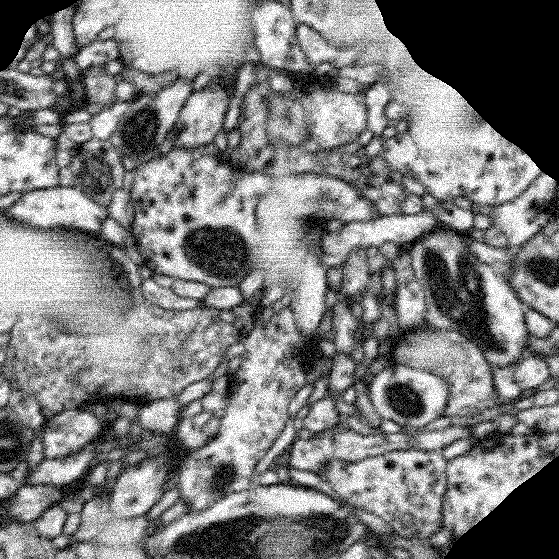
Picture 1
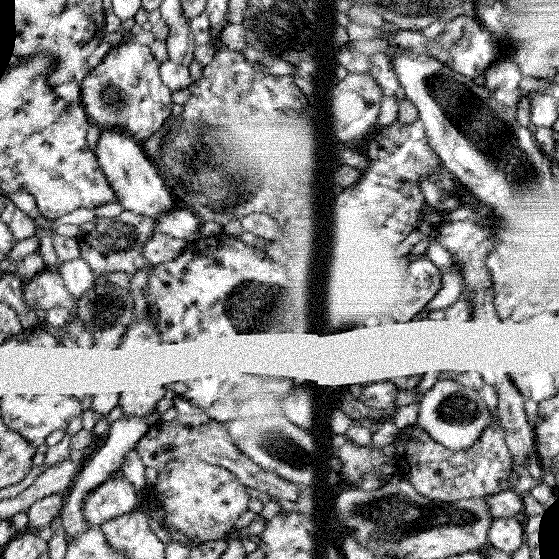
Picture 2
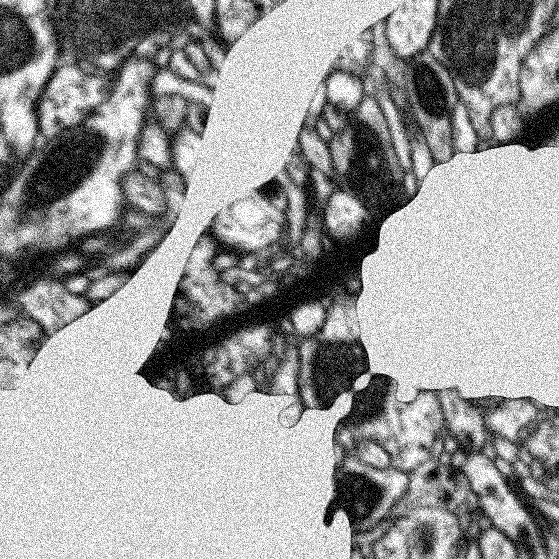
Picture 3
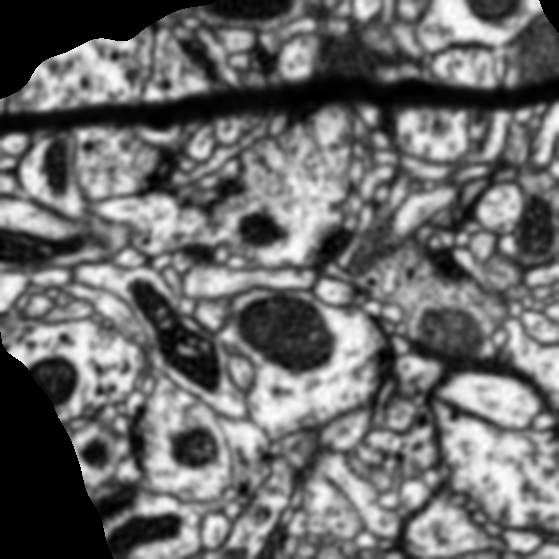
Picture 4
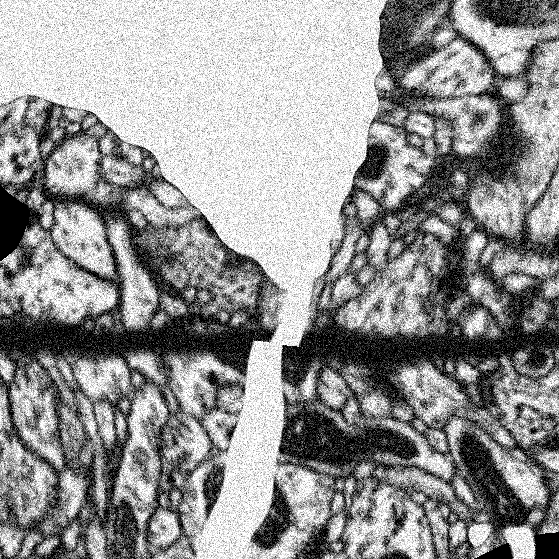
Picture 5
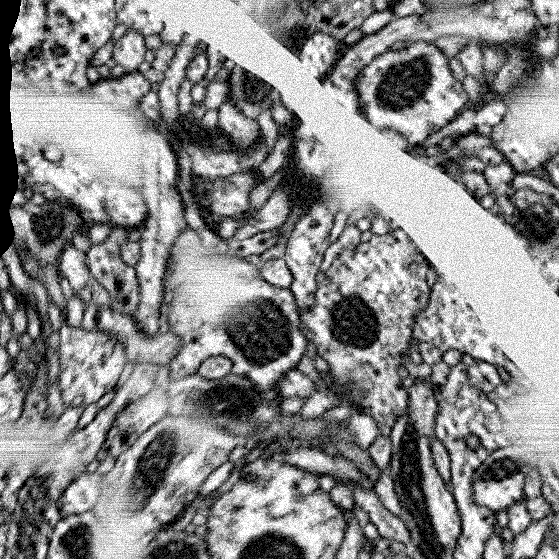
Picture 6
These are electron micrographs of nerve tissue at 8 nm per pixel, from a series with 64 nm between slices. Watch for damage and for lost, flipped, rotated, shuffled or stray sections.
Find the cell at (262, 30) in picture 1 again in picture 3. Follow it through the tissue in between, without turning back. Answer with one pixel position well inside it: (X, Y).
(497, 550)

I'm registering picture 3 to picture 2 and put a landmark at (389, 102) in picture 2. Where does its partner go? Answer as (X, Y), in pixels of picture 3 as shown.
(166, 174)

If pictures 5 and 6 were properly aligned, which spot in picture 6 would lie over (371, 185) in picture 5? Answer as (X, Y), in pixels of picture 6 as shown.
(399, 109)

